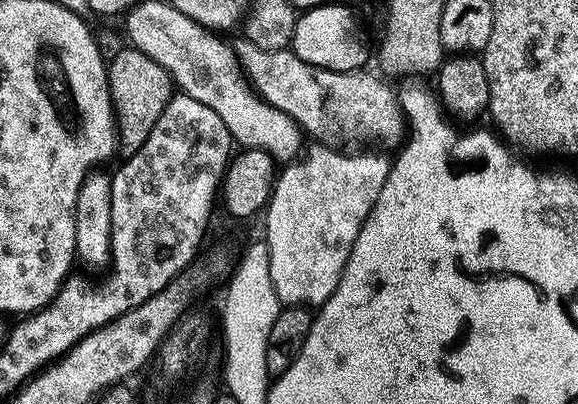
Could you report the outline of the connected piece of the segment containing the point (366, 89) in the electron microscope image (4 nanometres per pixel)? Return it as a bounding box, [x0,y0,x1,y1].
[236,41,407,150]

